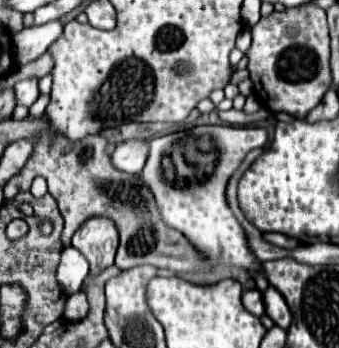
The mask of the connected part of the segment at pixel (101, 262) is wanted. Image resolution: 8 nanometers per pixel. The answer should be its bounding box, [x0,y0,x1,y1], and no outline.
[73,217,119,277]

